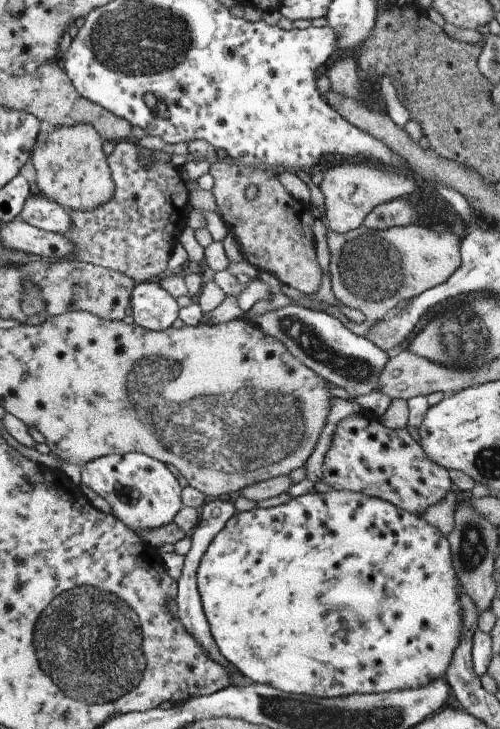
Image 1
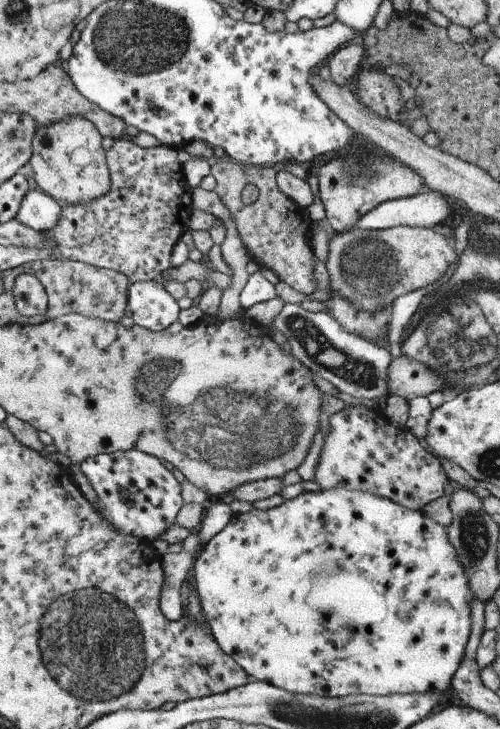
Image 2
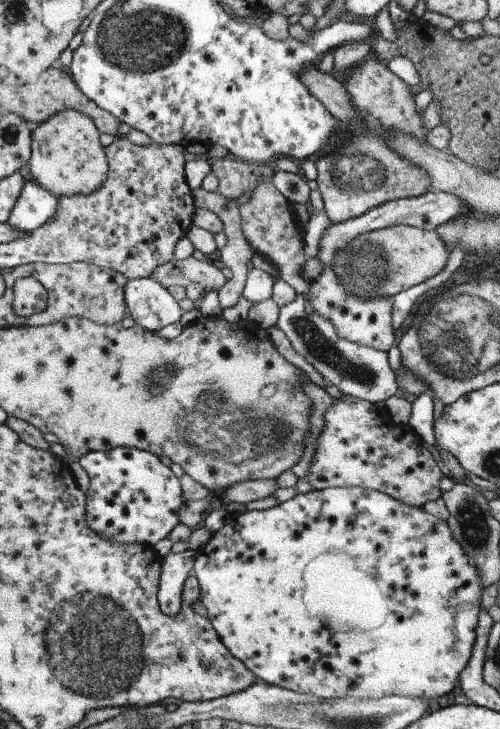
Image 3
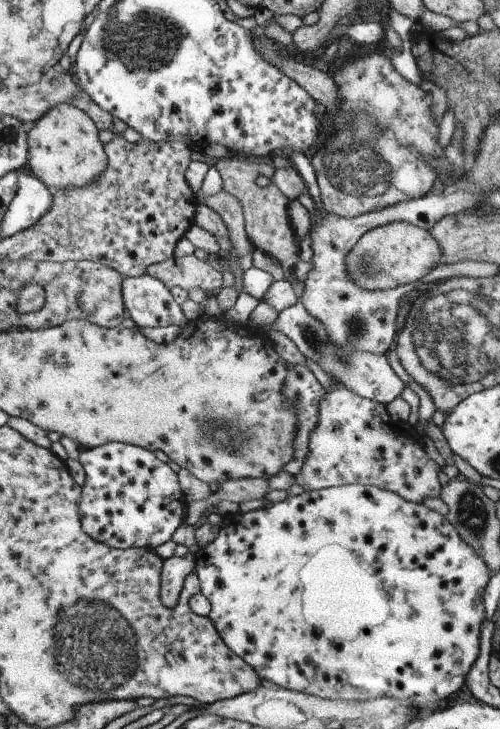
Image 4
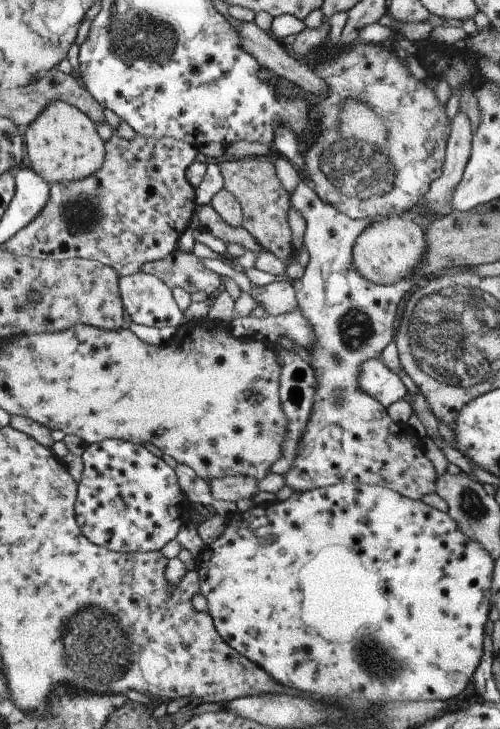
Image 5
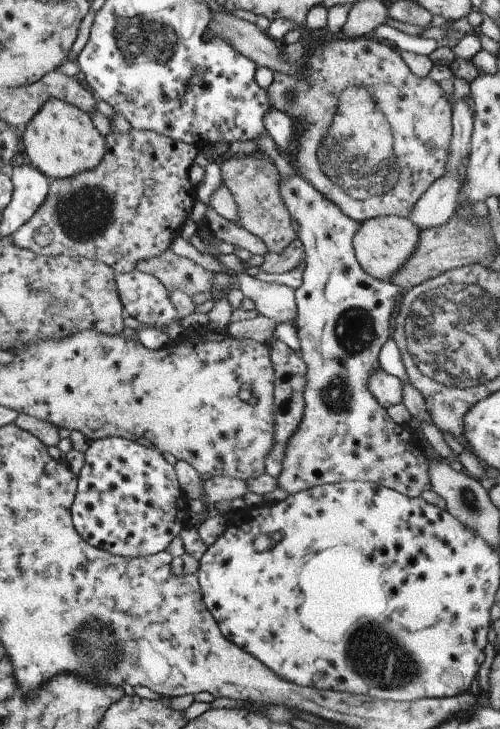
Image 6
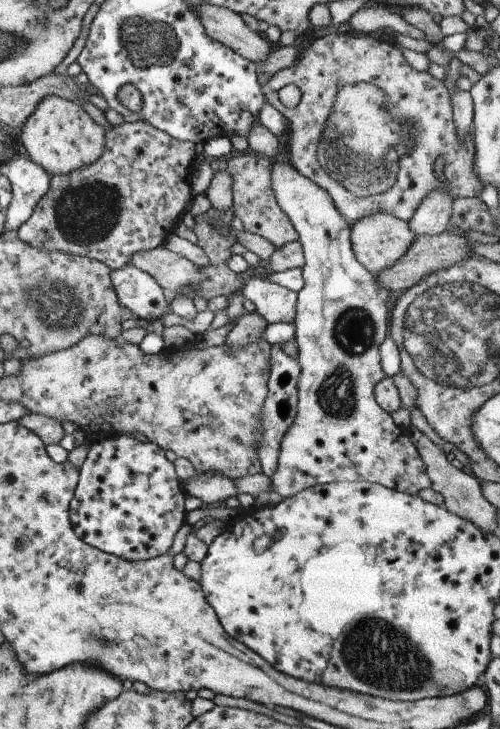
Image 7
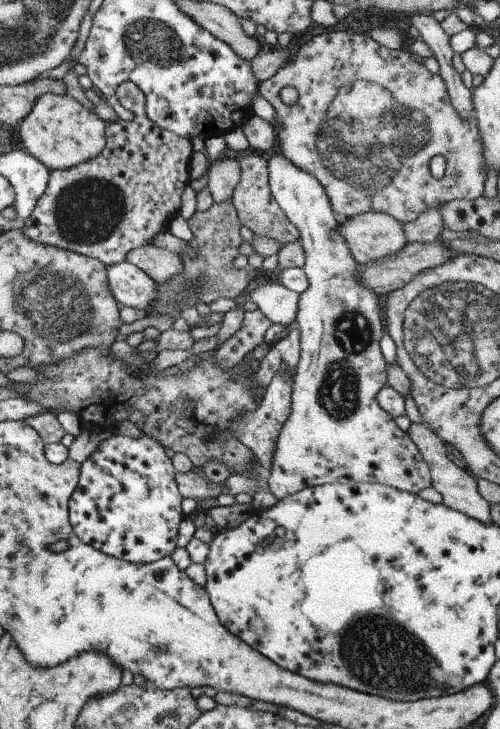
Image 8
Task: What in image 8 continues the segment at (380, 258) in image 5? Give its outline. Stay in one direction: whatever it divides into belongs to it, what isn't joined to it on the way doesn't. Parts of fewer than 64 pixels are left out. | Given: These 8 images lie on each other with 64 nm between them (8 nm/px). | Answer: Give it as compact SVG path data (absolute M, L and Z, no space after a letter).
M367 211L341 220L336 230L358 265L395 254L406 242L402 224L391 215Z

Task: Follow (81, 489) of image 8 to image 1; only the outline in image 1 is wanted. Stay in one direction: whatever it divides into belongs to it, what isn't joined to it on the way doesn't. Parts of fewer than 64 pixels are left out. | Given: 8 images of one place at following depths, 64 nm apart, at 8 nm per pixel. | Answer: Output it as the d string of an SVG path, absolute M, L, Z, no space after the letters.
M128 452L94 458L80 466L80 482L109 504L110 515L132 531L151 531L173 520L182 507L176 478L162 462L143 453Z

